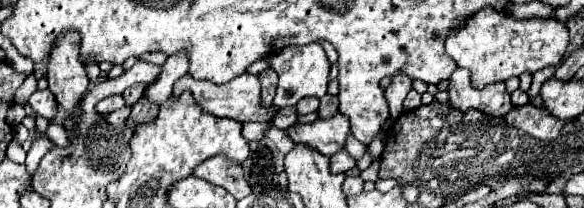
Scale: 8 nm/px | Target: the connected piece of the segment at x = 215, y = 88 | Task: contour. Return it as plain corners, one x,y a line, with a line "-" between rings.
182,75
182,79
178,79
178,83
174,83
174,91
172,97
180,97
184,91
190,91
194,101
210,115
218,115
218,117
230,117
236,121
270,121
274,117
274,113
278,111
278,107
272,109
264,109
260,105
260,81
256,75
238,75
238,79
232,79
230,83
210,83
210,81
198,81
192,75

